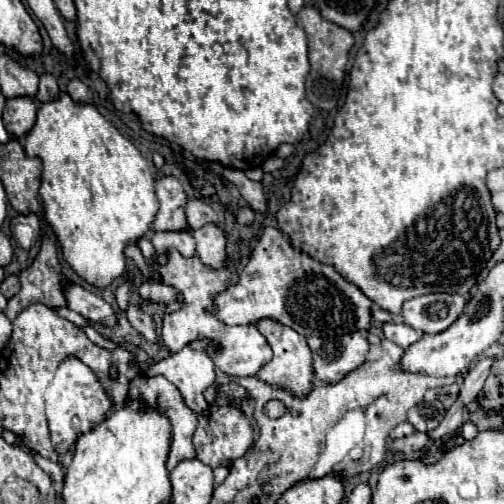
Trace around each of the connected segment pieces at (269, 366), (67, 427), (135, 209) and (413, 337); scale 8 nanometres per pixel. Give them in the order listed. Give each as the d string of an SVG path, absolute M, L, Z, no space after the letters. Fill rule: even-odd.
M259 319L259 323L255 323L255 327L269 341L269 345L273 349L271 361L259 369L257 377L271 385L281 385L281 387L289 389L293 395L299 395L299 397L307 395L313 387L313 363L311 363L311 349L307 345L305 337L299 335L291 327L283 327L283 323L275 323L275 319Z
M75 355L67 357L55 371L47 391L45 391L45 413L51 433L51 443L59 455L65 455L71 445L79 439L79 435L95 429L99 423L103 423L111 411L115 409L115 403L109 399L105 387L97 379L95 371L91 371L85 363L81 363Z
M59 93L55 101L43 103L37 121L25 137L25 153L43 161L43 183L39 197L43 215L51 225L65 261L87 283L103 289L125 271L125 247L137 243L149 233L159 211L155 195L155 173L139 149L93 105L77 105L67 93Z
M383 323L383 333L389 341L397 343L399 347L409 347L411 343L419 341L419 337L423 335L421 331L415 331L413 327L405 325L405 323Z

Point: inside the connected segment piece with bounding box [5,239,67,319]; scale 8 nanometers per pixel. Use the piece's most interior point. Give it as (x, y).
(42, 282)

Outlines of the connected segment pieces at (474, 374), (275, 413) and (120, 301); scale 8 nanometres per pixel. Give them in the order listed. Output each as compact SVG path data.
M479 359L477 365L465 375L465 381L463 381L459 397L457 397L457 401L461 405L467 405L467 403L471 403L471 401L477 399L479 391L483 389L483 383L485 383L485 379L489 375L491 365L493 365L493 359Z
M271 399L271 401L265 405L265 415L271 417L271 419L281 417L283 413L285 413L285 405L283 405L283 401L279 401L279 399Z
M128 281L125 284L119 286L116 290L116 302L121 311L125 311L128 308L128 297L132 288L132 283Z

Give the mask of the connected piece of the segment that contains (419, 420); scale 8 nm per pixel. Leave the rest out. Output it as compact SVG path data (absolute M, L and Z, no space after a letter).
M431 401L431 403L417 403L415 407L409 409L409 423L417 431L431 431L439 425L443 417L443 405L441 401Z

